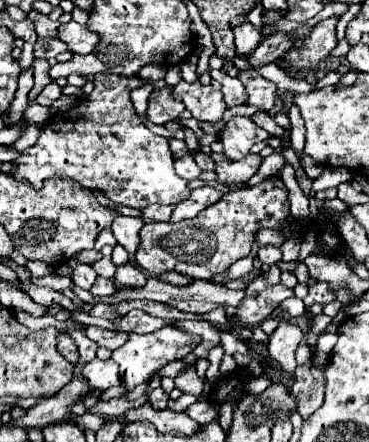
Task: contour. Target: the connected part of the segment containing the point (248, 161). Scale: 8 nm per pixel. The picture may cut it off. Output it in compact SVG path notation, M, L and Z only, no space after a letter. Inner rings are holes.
M254 153L246 155L240 161L228 161L222 155L214 155L214 159L216 159L216 175L224 183L244 183L244 181L248 181L258 171L258 167L262 163L262 157L254 155Z

